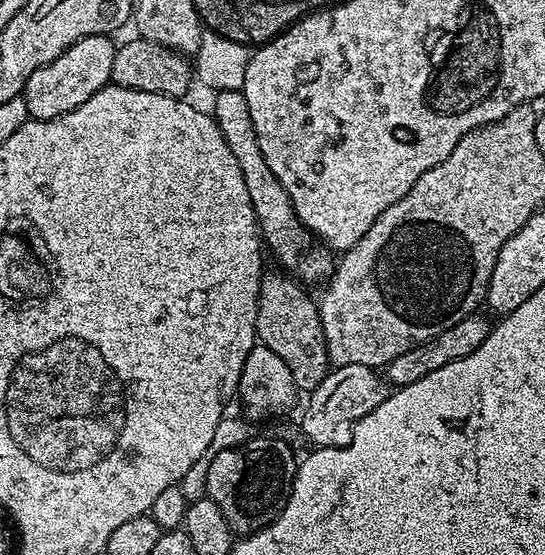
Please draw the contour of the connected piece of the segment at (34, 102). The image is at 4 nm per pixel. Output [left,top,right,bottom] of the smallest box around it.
[23,35,115,119]

